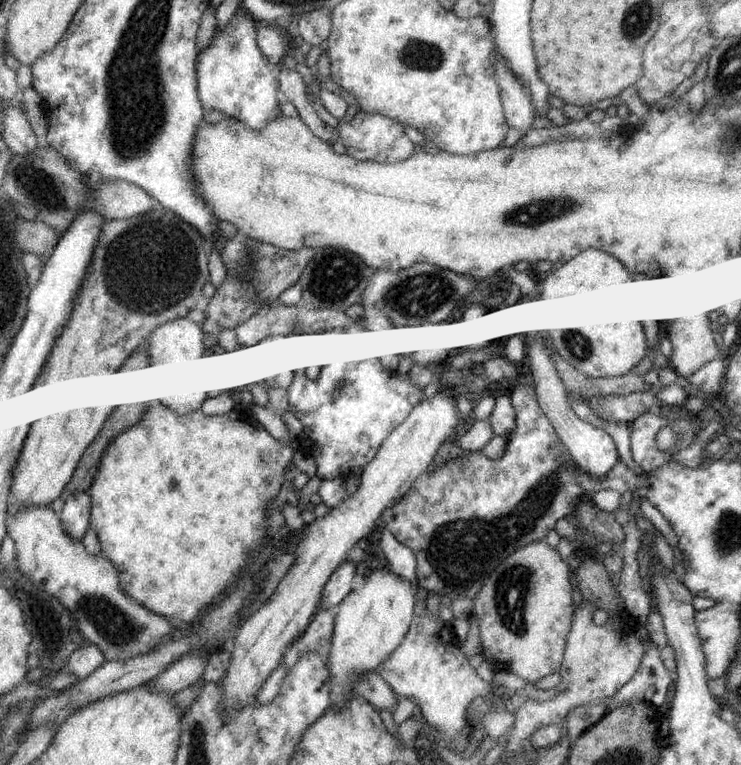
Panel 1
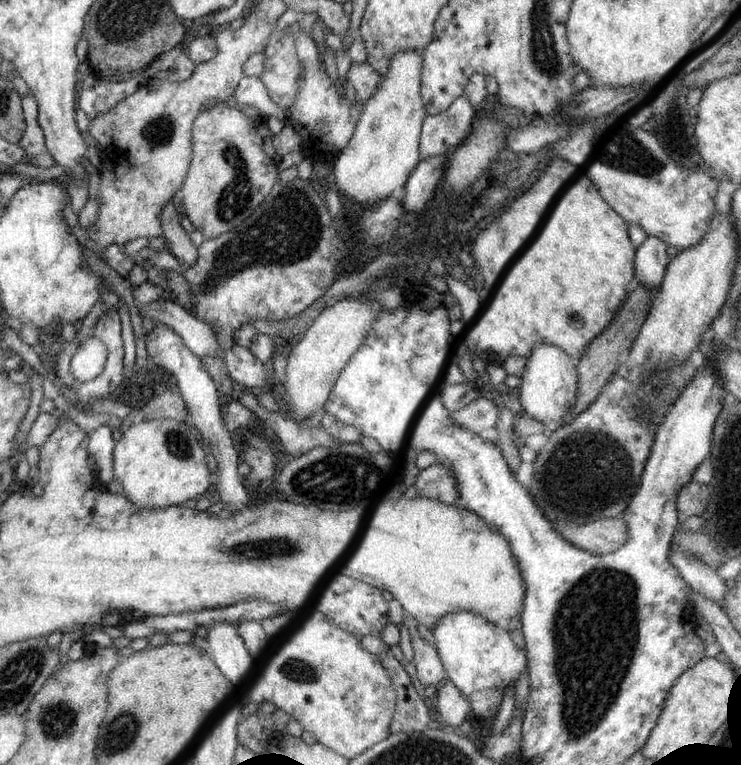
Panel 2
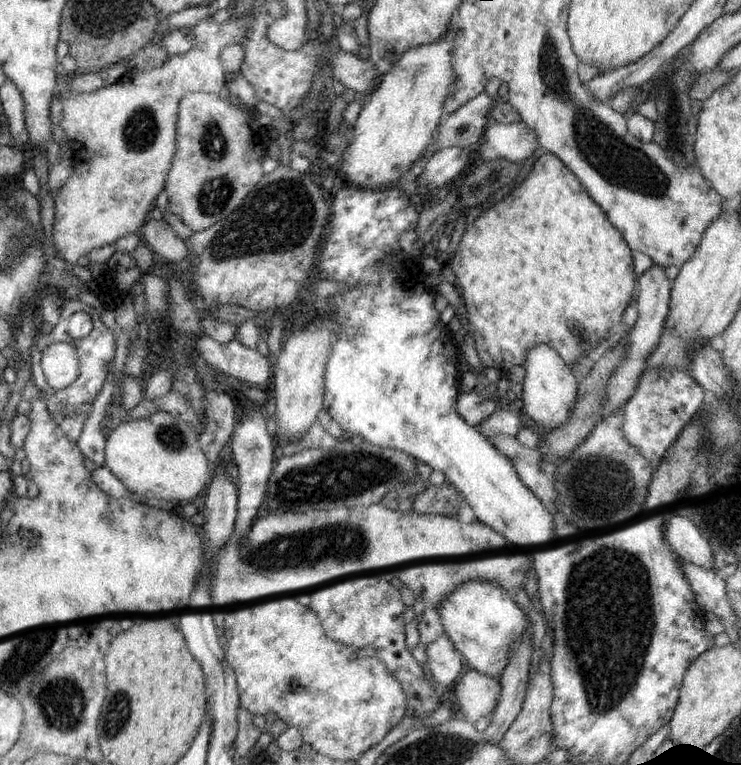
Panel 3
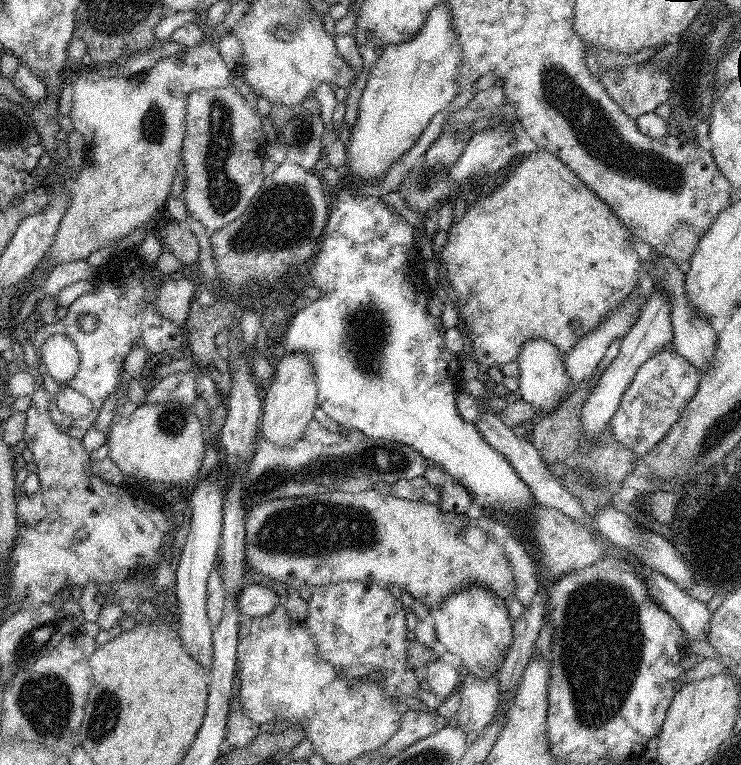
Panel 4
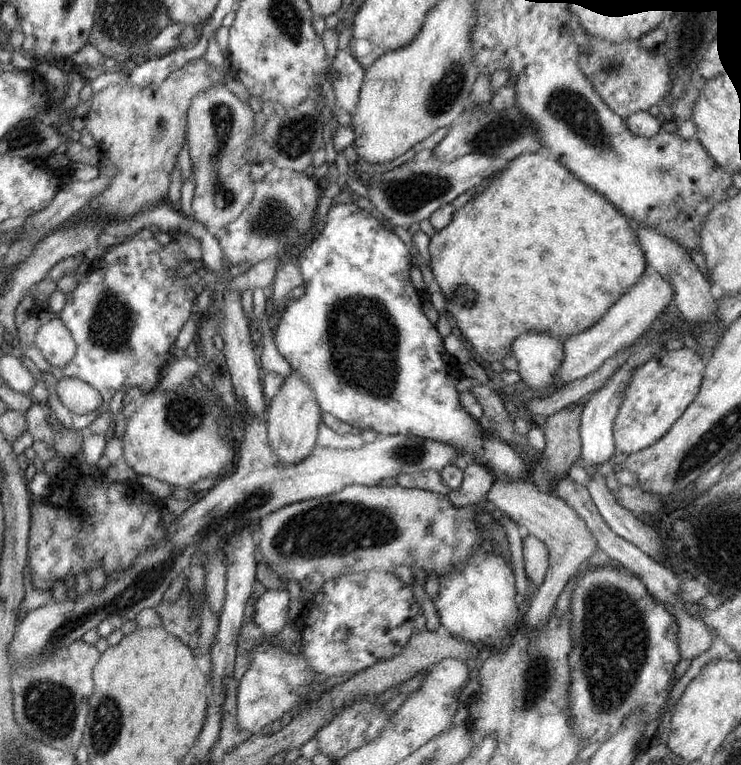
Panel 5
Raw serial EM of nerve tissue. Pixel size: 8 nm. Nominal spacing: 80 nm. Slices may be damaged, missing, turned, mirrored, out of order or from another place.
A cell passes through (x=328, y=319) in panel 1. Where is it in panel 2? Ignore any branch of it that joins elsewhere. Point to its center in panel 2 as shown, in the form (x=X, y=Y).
(x=481, y=415)

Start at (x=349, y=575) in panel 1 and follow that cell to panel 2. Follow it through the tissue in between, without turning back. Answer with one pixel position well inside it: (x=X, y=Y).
(x=422, y=185)

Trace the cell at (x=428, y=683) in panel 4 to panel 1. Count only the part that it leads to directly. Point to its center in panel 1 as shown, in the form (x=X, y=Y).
(x=291, y=86)

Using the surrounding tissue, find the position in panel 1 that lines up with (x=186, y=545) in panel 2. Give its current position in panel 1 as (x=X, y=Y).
(x=568, y=218)

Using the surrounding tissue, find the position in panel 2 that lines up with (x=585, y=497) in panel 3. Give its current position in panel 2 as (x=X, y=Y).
(x=574, y=483)

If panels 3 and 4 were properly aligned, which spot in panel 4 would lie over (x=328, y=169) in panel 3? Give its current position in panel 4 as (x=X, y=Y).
(x=326, y=170)

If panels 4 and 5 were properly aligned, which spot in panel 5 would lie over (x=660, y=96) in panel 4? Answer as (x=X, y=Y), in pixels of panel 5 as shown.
(x=651, y=93)

